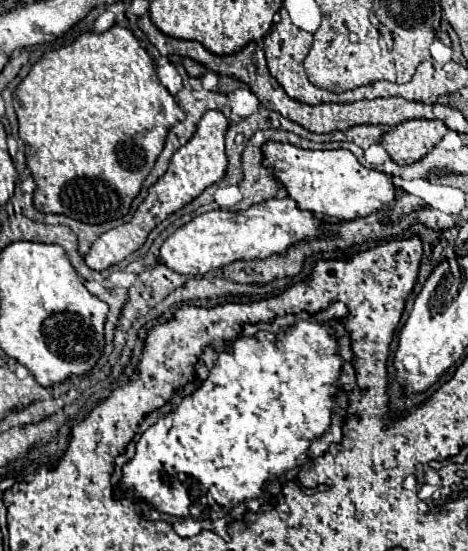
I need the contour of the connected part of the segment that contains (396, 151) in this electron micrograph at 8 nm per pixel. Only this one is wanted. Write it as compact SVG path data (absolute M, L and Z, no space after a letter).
M407 120L387 132L381 146L399 166L421 160L447 134L447 126L439 120Z

